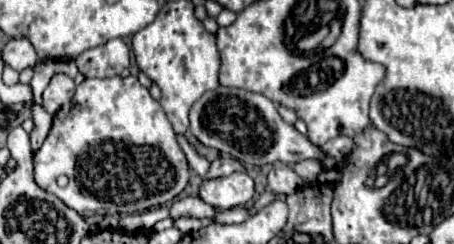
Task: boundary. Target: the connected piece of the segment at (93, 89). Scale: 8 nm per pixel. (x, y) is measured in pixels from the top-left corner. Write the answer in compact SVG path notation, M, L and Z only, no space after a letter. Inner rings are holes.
M134 75L126 79L86 79L80 83L70 105L62 107L60 113L54 115L52 129L42 147L32 155L32 161L36 183L48 193L54 193L62 203L78 211L82 217L136 213L154 205L164 205L186 187L190 177L186 155L176 141L176 133L172 131L166 113Z

